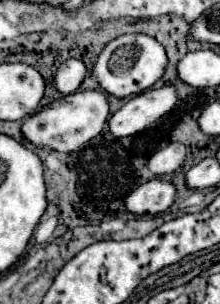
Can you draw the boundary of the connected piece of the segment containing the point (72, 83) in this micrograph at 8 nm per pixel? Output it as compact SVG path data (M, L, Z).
M66 60L54 74L54 86L60 94L72 94L78 90L80 82L84 80L86 66L82 60Z

